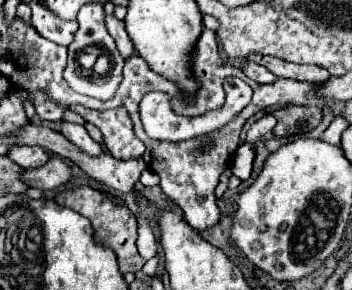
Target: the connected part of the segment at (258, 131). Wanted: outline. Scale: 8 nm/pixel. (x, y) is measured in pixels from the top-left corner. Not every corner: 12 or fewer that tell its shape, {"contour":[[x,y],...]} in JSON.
{"contour":[[274,115],[260,117],[246,135],[256,143],[270,133],[278,121]]}

